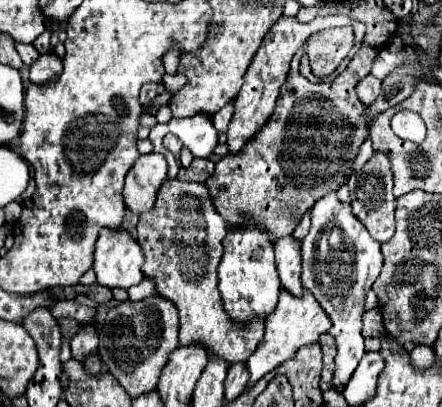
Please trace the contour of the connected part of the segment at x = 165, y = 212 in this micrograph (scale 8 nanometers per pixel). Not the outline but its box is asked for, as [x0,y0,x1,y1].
[138,180,264,366]

